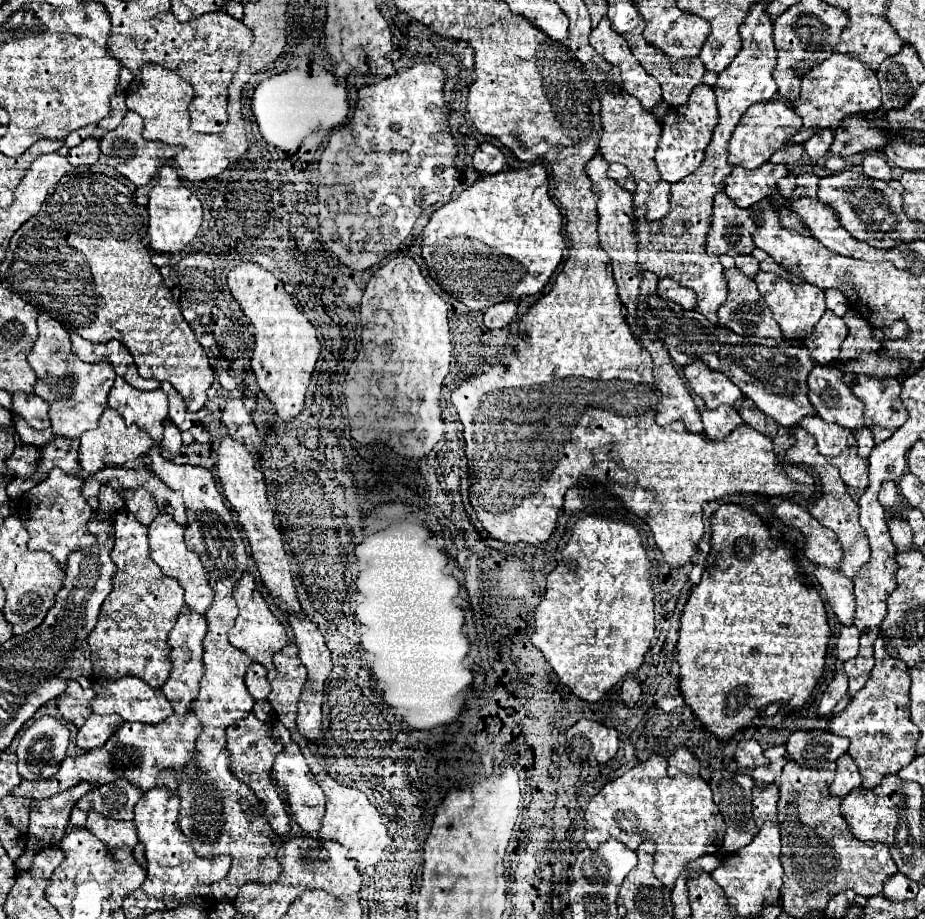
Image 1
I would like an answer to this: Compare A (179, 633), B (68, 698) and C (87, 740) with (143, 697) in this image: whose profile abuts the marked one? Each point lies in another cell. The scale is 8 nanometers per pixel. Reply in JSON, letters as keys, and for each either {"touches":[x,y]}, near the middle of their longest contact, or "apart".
{"A":{"touches":[168,700]},"B":{"touches":[92,699]},"C":{"touches":[110,713]}}

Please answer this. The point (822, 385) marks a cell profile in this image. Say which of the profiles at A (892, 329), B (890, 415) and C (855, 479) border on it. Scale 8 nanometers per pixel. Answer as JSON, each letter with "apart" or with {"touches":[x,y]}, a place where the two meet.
{"A":"apart","B":{"touches":[856,396]},"C":{"touches":[833,422]}}

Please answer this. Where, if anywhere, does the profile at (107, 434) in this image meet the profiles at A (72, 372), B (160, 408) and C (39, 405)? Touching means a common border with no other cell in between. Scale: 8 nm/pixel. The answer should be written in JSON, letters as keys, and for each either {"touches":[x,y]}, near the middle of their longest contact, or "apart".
{"A":{"touches":[97,424]},"B":{"touches":[132,424]},"C":"apart"}

